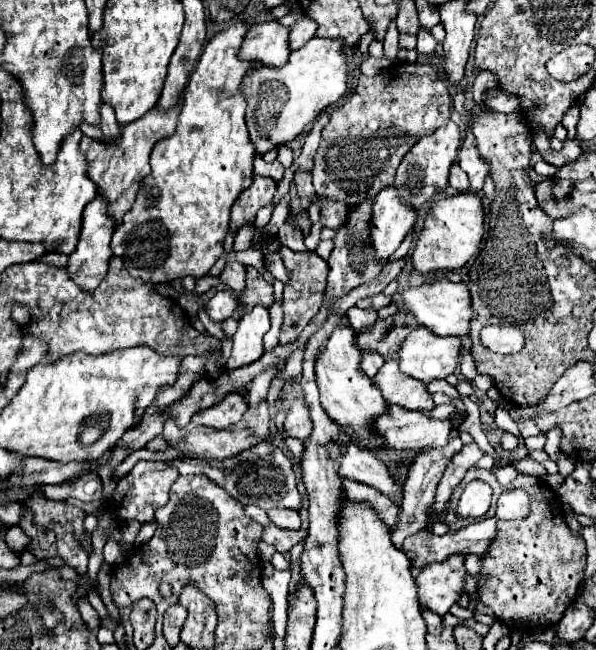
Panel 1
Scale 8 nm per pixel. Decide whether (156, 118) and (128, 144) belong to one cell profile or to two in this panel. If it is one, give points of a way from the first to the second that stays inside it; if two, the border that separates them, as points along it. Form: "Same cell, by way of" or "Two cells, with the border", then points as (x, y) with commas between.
Same cell, by way of (128, 134)

